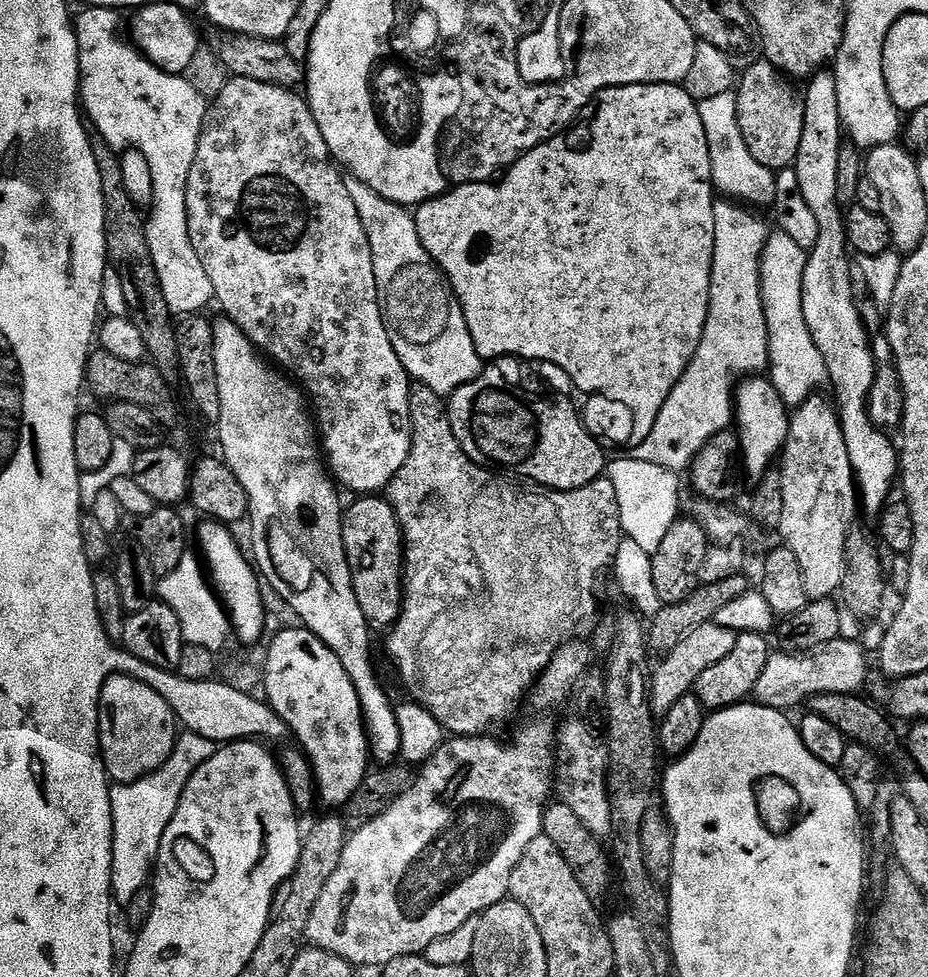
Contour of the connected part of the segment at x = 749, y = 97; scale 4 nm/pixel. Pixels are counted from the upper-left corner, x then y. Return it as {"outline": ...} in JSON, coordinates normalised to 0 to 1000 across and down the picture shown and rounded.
{"outline":[[[819,61],[813,64],[798,79],[795,88],[795,99],[793,114],[796,121],[796,130],[805,137],[805,140],[813,143],[819,157],[818,161],[831,171],[849,171],[859,163],[862,156],[865,135],[867,133],[869,106],[865,99],[859,100],[852,86],[843,78],[837,68],[828,62]]]}

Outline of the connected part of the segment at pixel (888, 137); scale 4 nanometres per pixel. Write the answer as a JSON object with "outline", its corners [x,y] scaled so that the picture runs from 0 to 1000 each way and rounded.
{"outline":[[[935,2],[935,6],[913,5],[908,47],[902,54],[899,75],[903,81],[903,106],[905,123],[911,136],[923,150],[952,150],[964,146],[969,140],[969,114],[959,112],[954,105],[958,89],[953,73],[953,47],[959,31],[976,13],[972,10],[953,10],[948,2]]]}

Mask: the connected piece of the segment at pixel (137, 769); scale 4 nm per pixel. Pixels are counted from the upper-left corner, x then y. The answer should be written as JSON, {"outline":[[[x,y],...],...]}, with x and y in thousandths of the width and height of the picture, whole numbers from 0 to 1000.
{"outline":[[[122,691],[112,702],[111,720],[114,727],[121,731],[121,753],[125,756],[125,770],[134,781],[134,786],[139,790],[139,795],[150,796],[168,790],[177,785],[191,769],[190,762],[190,737],[192,729],[185,725],[181,716],[170,706],[166,706],[157,698],[148,696],[139,691]]]}

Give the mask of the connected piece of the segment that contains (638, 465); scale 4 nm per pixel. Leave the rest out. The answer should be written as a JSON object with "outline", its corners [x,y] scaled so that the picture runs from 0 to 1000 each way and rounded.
{"outline":[[[678,467],[656,474],[655,489],[667,508],[671,544],[684,553],[697,568],[710,566],[718,547],[732,531],[733,491],[732,484],[703,473],[683,471]]]}

